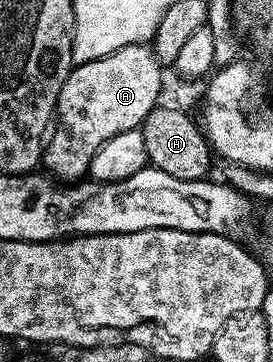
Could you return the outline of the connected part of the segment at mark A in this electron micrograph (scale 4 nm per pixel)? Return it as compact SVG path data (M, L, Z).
M147 44L127 45L102 59L76 65L68 74L66 83L62 83L62 91L58 95L54 124L51 126L50 136L44 146L43 168L53 178L64 183L75 183L81 180L89 172L94 155L98 154L99 149L108 140L143 126L146 115L150 115L150 111L155 109L161 100L160 88L164 85L164 77L160 72L162 72L160 60Z

